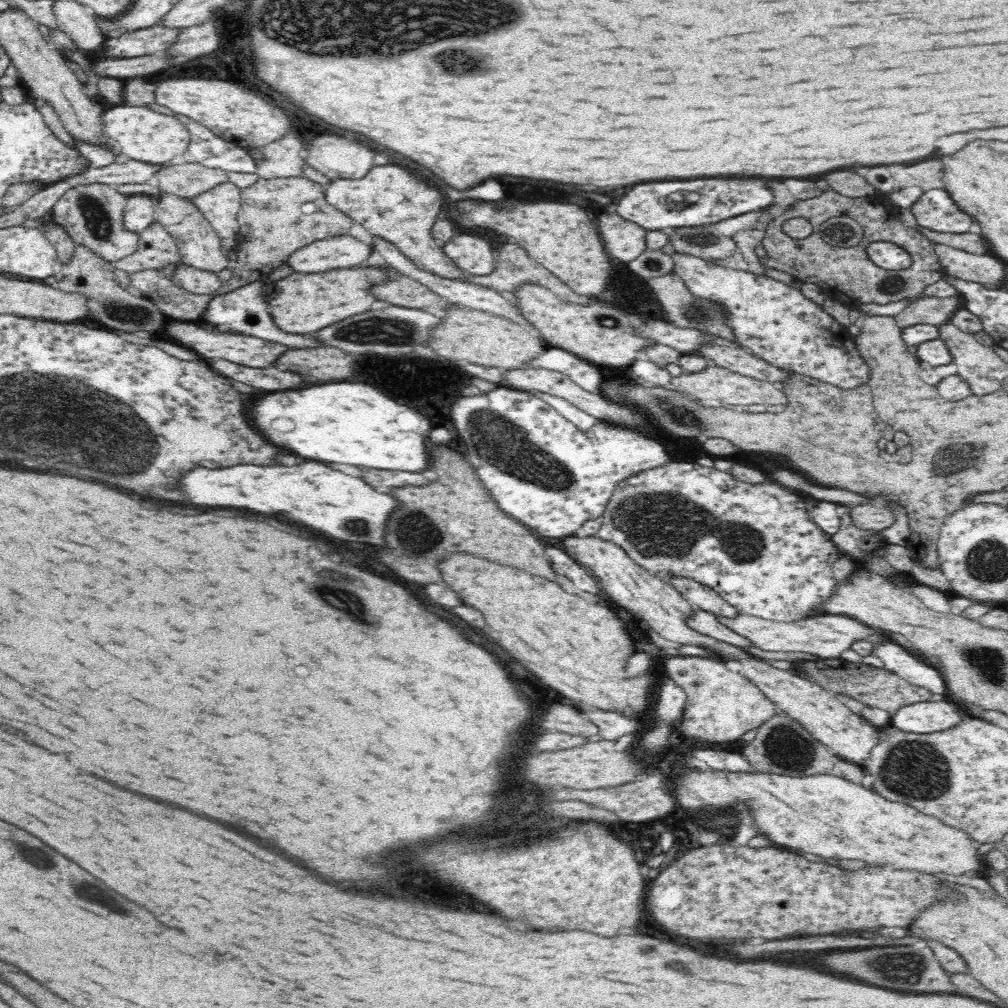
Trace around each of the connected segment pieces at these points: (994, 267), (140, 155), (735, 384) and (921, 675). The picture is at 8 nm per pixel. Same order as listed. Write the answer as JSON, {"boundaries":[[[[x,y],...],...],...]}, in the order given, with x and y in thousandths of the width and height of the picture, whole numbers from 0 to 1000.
{"boundaries":[[[[926,241],[926,247],[941,276],[972,282],[999,279],[998,262],[986,252],[966,252],[933,241]]],[[[117,104],[102,110],[101,127],[103,136],[112,146],[115,146],[119,154],[126,158],[137,159],[147,163],[163,163],[167,165],[169,159],[182,154],[187,147],[188,135],[187,128],[173,115],[157,113],[147,107],[139,105]]],[[[705,360],[694,369],[677,368],[673,373],[666,375],[666,380],[667,385],[671,388],[680,390],[699,402],[723,403],[734,401],[734,403],[744,403],[745,401],[757,401],[775,404],[781,400],[780,392],[771,380],[741,374]]],[[[885,635],[867,639],[865,649],[875,653],[876,663],[894,671],[905,679],[923,685],[926,688],[939,689],[939,683],[934,664],[907,650]]]]}

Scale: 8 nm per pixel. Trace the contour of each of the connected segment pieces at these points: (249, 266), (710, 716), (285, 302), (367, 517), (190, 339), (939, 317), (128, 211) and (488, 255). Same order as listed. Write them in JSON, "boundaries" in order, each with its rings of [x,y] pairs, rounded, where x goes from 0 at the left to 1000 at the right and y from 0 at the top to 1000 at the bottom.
{"boundaries":[[[[258,176],[250,185],[239,187],[239,205],[236,210],[237,229],[235,230],[235,259],[232,276],[220,281],[220,290],[230,290],[244,282],[258,278],[260,272],[269,272],[273,265],[285,260],[285,256],[305,242],[345,232],[349,226],[349,217],[338,208],[323,200],[322,188],[316,182],[305,176],[280,176],[264,179]]],[[[667,651],[659,657],[661,669],[681,687],[683,694],[679,699],[679,710],[675,720],[676,728],[692,732],[696,736],[726,736],[736,728],[754,720],[759,714],[773,706],[769,698],[754,686],[744,675],[734,668],[722,666],[718,656],[711,652],[694,653],[692,651]]],[[[369,264],[367,266],[355,265],[355,267],[334,266],[329,270],[310,273],[291,271],[289,274],[274,279],[272,289],[265,296],[272,321],[278,327],[288,329],[288,331],[308,331],[329,319],[335,319],[345,313],[367,308],[365,304],[369,300],[373,300],[373,296],[369,296],[365,292],[365,284],[375,282],[379,278],[381,280],[387,278],[385,269],[381,269],[379,266],[369,268],[369,266]]],[[[313,458],[292,462],[252,462],[236,460],[230,464],[208,466],[196,462],[179,474],[179,488],[198,502],[244,504],[258,510],[282,510],[312,526],[337,536],[381,540],[381,522],[387,508],[395,502],[387,490],[371,488],[361,476],[339,470]]],[[[173,317],[173,319],[167,319],[165,321],[165,333],[169,333],[173,339],[192,347],[196,353],[202,353],[202,355],[222,355],[222,357],[228,357],[228,359],[234,359],[234,361],[240,361],[240,363],[250,363],[250,365],[264,365],[268,361],[272,361],[272,357],[284,349],[286,345],[280,343],[280,341],[272,341],[272,339],[264,339],[264,337],[258,337],[258,335],[252,335],[252,333],[238,333],[238,331],[230,331],[230,329],[214,329],[214,327],[204,327],[204,325],[198,325],[194,321],[185,321],[185,318]]],[[[914,294],[901,302],[888,313],[893,325],[920,321],[931,323],[940,319],[950,306],[949,295],[929,296],[927,294]]],[[[133,192],[126,194],[122,210],[122,223],[129,230],[141,230],[154,220],[155,198],[147,193]]],[[[453,232],[440,241],[438,248],[451,261],[451,264],[464,274],[484,273],[492,268],[492,248],[474,234]]]]}

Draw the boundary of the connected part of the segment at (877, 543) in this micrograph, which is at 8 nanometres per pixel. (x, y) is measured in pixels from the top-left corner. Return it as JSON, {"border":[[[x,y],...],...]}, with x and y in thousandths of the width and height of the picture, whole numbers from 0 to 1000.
{"border":[[[841,509],[834,512],[833,524],[824,530],[824,537],[837,548],[840,553],[852,559],[854,554],[861,549],[879,540],[879,535],[869,530],[867,526],[855,526],[845,517]]]}

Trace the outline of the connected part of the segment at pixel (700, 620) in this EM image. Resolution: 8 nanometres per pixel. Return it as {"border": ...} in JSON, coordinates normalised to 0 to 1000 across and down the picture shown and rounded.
{"border":[[[688,601],[687,604],[687,611],[683,611],[681,620],[683,620],[685,624],[690,626],[690,628],[694,628],[694,630],[698,630],[700,632],[712,634],[715,637],[720,637],[721,639],[730,641],[734,644],[740,643],[740,647],[742,647],[742,643],[745,641],[748,642],[748,640],[744,638],[744,635],[730,630],[728,626],[723,625],[720,621],[717,621],[716,617],[712,616],[709,609]]]}

